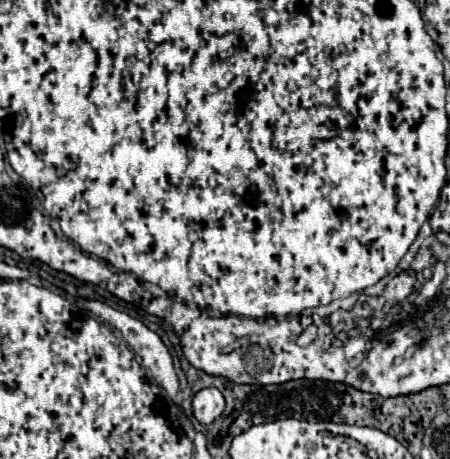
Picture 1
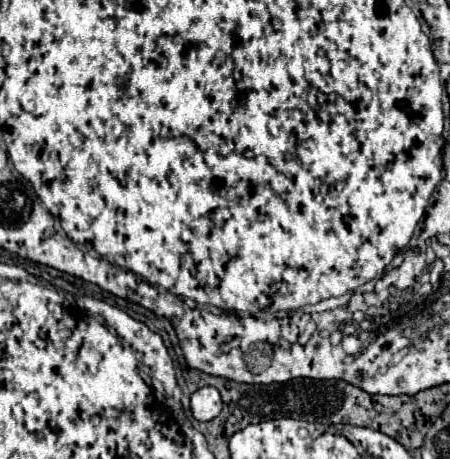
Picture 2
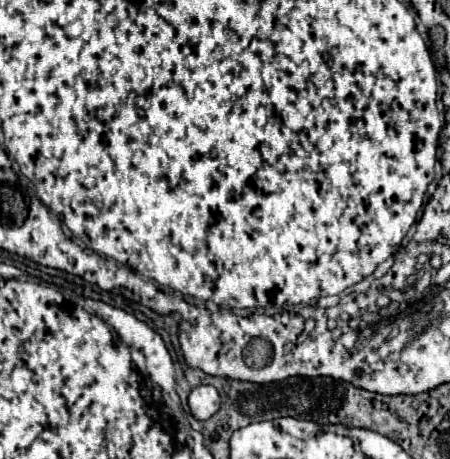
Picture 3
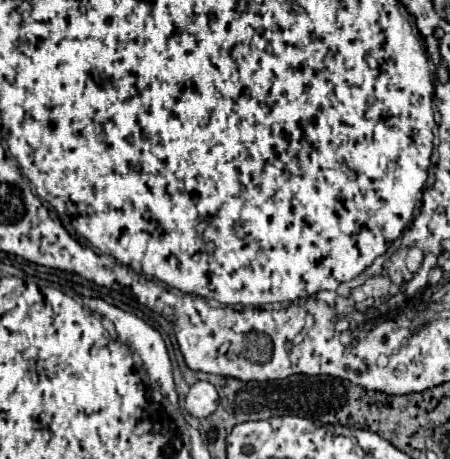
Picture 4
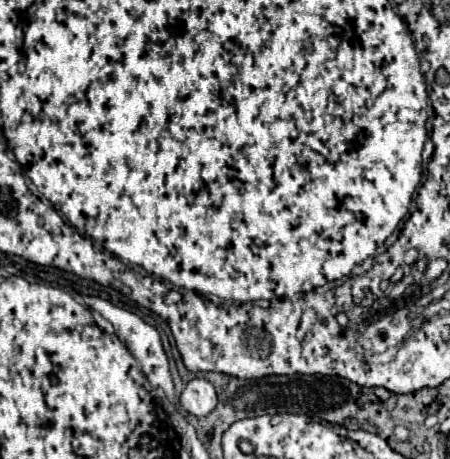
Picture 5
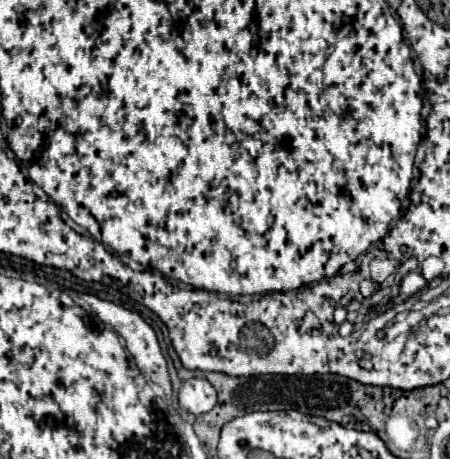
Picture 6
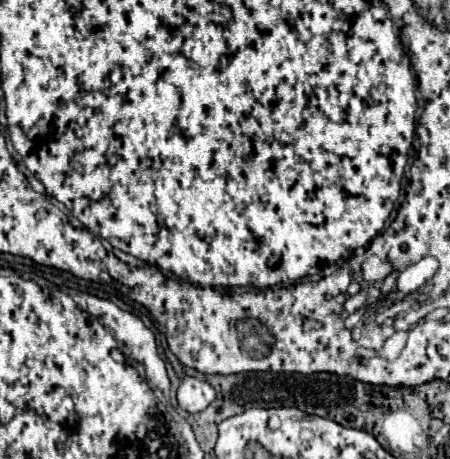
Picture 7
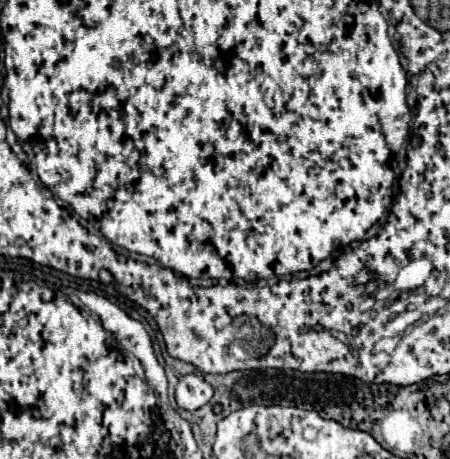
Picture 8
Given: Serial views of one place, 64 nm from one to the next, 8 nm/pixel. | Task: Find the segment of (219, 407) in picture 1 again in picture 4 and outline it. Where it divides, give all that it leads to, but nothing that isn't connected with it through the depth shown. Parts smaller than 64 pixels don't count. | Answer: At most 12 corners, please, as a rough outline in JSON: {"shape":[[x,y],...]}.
{"shape":[[196,382],[184,400],[194,418],[208,418],[218,408],[210,382]]}

